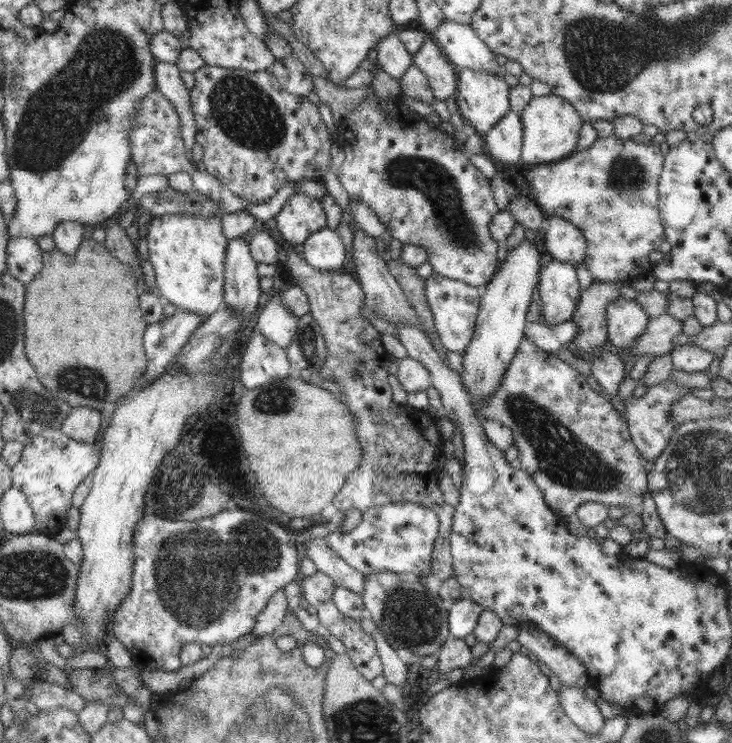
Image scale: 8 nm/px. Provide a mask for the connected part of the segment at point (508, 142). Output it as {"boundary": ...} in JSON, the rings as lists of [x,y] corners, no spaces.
{"boundary":[[[508,111],[492,129],[482,136],[483,150],[493,162],[516,164],[521,162],[523,143],[522,118],[513,111]]]}

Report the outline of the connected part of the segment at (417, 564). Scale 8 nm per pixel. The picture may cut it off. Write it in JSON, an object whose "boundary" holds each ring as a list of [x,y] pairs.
{"boundary":[[[412,502],[390,503],[380,507],[372,507],[362,515],[360,524],[348,534],[334,529],[333,533],[326,535],[326,541],[332,547],[332,551],[338,553],[338,556],[346,561],[346,564],[365,576],[366,573],[380,572],[381,570],[390,570],[407,577],[424,576],[430,572],[433,547],[438,538],[439,518],[436,513]]]}

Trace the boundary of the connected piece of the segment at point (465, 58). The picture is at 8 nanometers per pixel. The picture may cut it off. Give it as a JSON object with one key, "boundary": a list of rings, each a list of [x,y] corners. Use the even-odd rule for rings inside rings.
{"boundary":[[[444,20],[430,37],[456,69],[502,75],[503,71],[492,50],[488,49],[469,25]]]}

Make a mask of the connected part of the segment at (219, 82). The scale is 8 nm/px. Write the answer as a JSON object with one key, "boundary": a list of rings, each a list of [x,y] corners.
{"boundary":[[[206,65],[193,73],[194,87],[189,93],[196,121],[195,142],[202,146],[202,162],[208,174],[217,178],[236,196],[260,203],[274,196],[289,182],[304,179],[319,181],[331,169],[331,148],[334,142],[321,120],[318,106],[309,101],[307,96],[284,90],[269,70],[248,72]]]}

